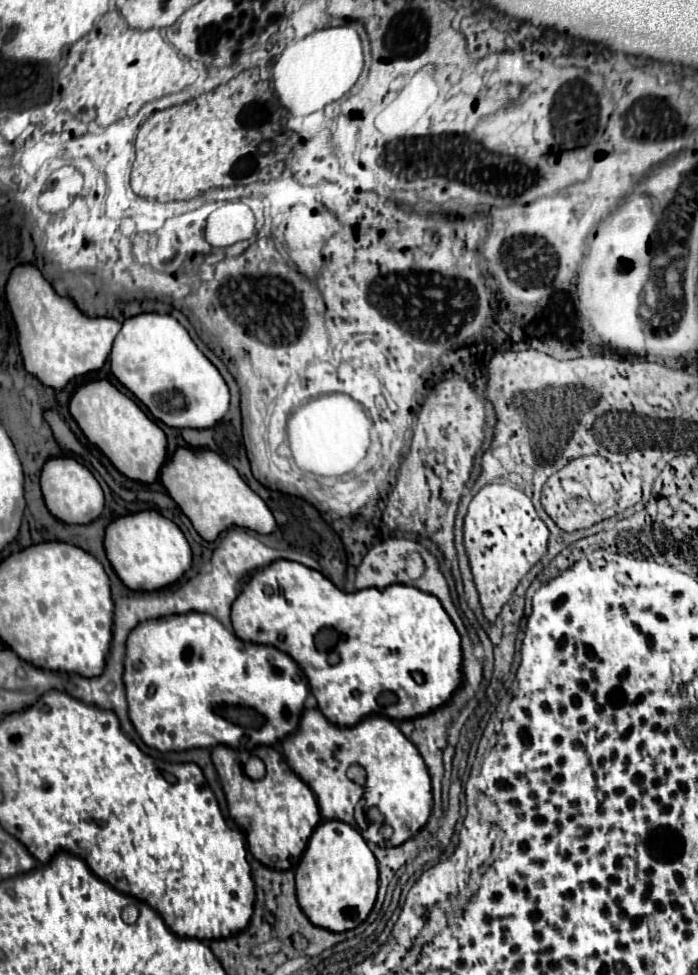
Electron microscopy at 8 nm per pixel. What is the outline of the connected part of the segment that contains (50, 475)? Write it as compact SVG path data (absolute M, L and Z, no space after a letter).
M51 457L41 469L41 491L51 515L63 523L91 523L103 511L103 489L93 473L73 457Z

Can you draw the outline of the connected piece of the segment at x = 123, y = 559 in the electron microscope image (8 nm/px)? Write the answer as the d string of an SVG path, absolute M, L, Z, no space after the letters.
M139 511L111 521L105 529L105 551L119 579L133 591L157 591L175 583L191 567L191 547L181 529L159 511Z

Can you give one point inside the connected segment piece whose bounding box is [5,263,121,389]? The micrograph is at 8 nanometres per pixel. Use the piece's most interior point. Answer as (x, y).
(58, 341)

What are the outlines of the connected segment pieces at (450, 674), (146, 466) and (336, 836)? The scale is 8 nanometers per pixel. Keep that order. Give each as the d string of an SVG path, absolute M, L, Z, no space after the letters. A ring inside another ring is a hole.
M279 559L279 561L273 561L271 565L267 565L265 569L259 569L255 573L251 573L249 581L245 583L243 591L237 595L237 599L233 601L231 605L231 623L233 623L233 631L235 635L241 639L241 641L251 641L251 643L263 643L263 645L273 645L277 649L281 649L283 653L289 653L297 665L303 669L305 677L307 677L307 683L309 683L309 689L311 693L315 695L317 703L319 703L319 709L321 713L335 725L341 725L341 727L349 727L349 725L355 725L359 719L363 719L365 715L371 715L371 713L377 713L377 715L383 715L383 717L389 717L393 721L401 721L405 717L417 717L417 713L429 713L429 709L437 709L441 707L445 701L449 701L449 697L455 693L455 689L461 685L463 681L463 675L461 675L461 639L459 639L459 633L455 629L455 625L449 621L449 615L443 611L441 603L437 601L437 597L433 595L427 595L427 593L421 593L419 589L413 589L409 585L389 585L385 589L361 589L361 591L353 591L353 593L345 593L341 589L337 589L323 573L311 569L311 567L305 567L301 563L295 563L295 561L285 561L285 559ZM329 653L337 653L339 655L339 661L337 665L329 665L327 663L327 655ZM413 673L421 673L423 675L423 681L419 683L415 679Z
M107 379L79 385L69 401L69 413L77 421L83 435L97 445L123 475L143 483L153 483L159 477L159 469L167 459L165 433L139 409L131 397L123 395Z
M337 819L321 821L309 837L307 849L295 869L297 901L309 921L317 927L341 933L361 925L377 897L377 859L361 833Z

